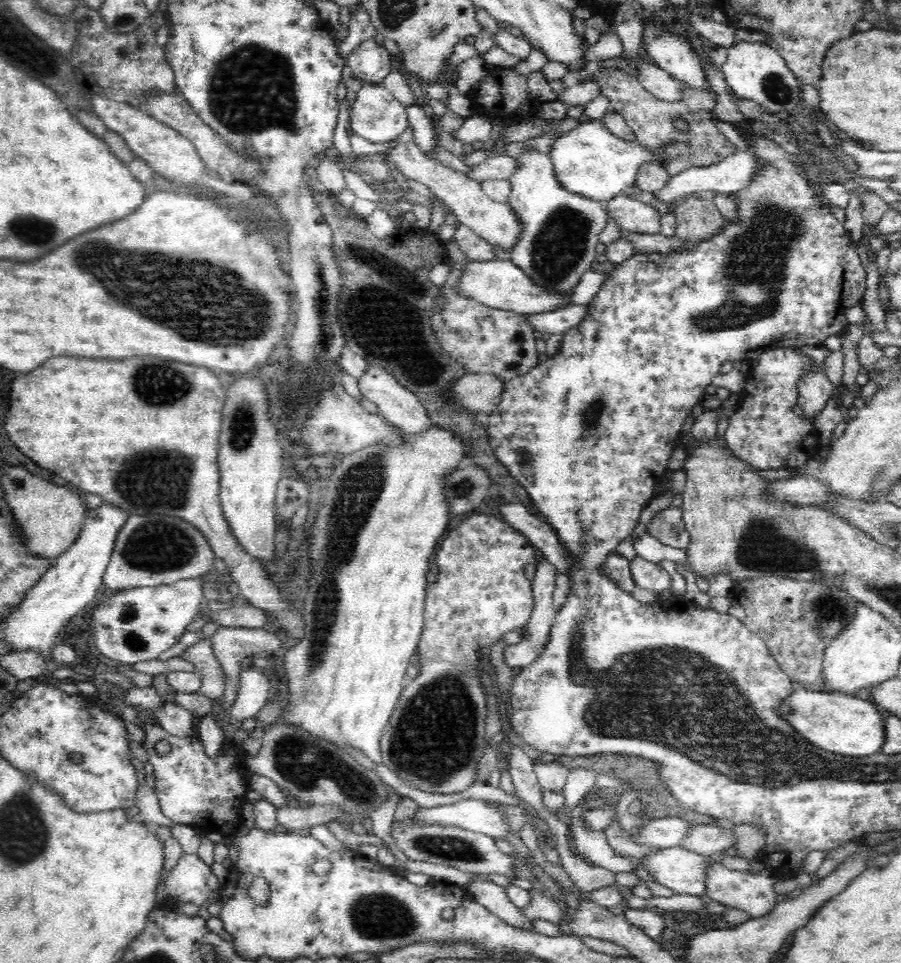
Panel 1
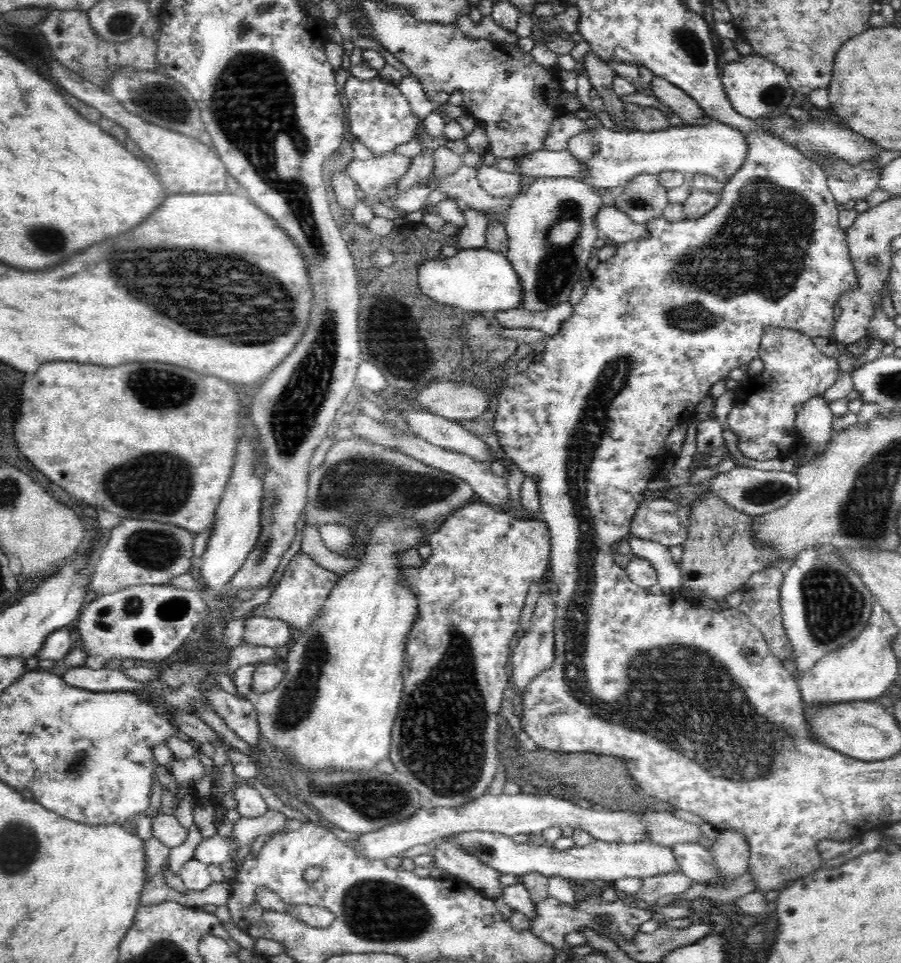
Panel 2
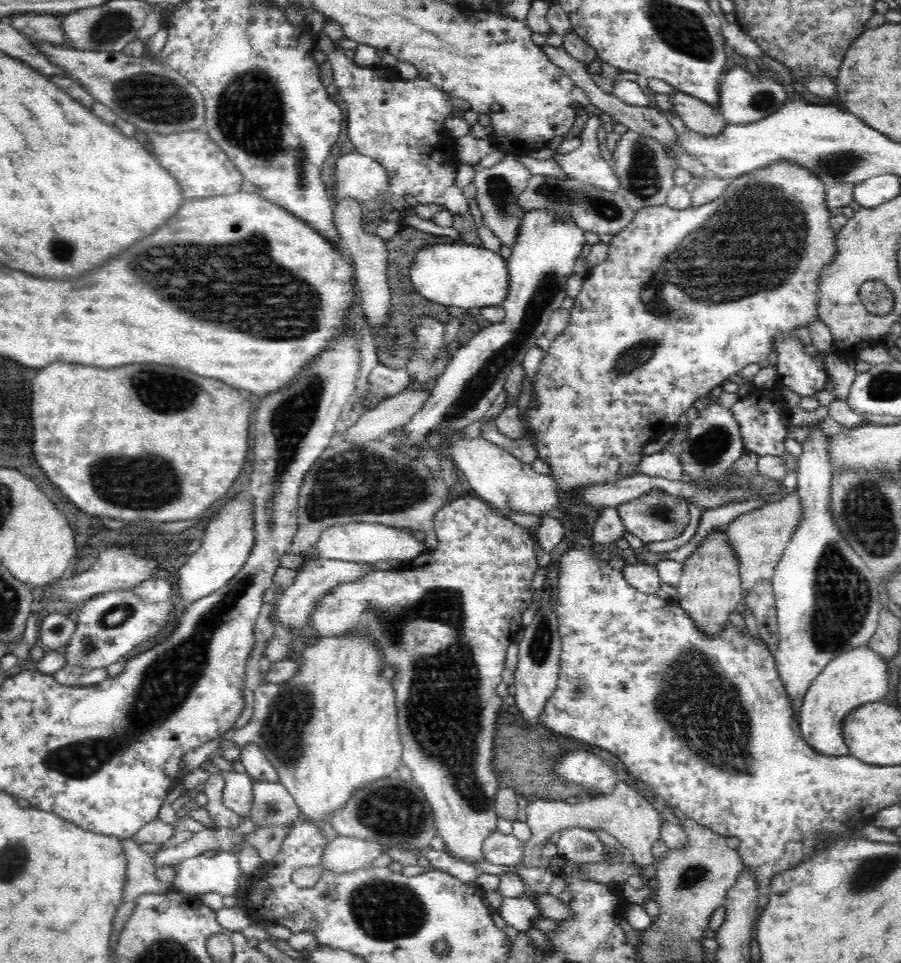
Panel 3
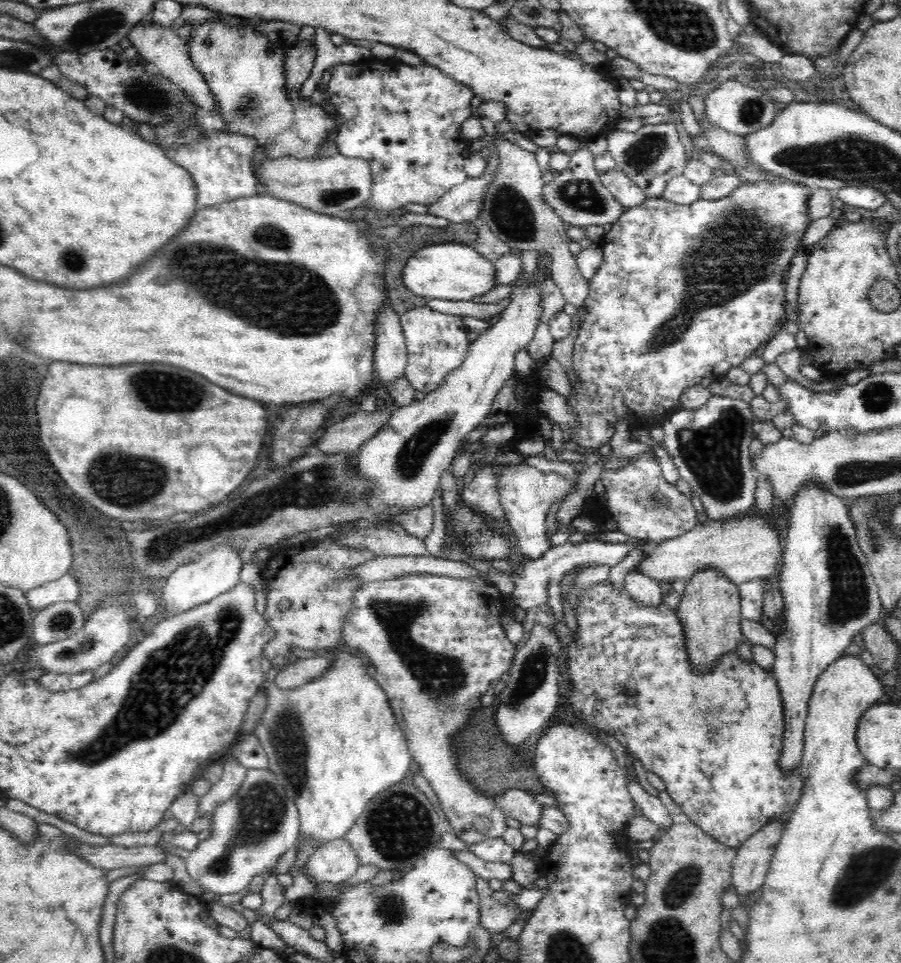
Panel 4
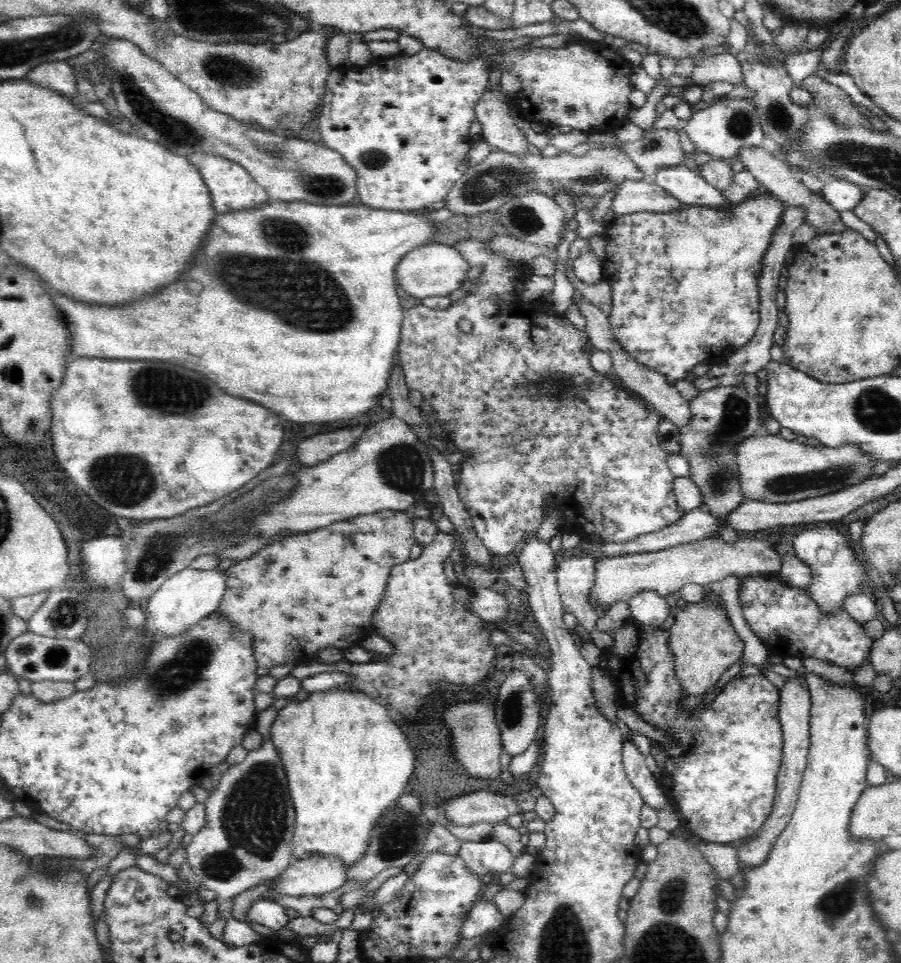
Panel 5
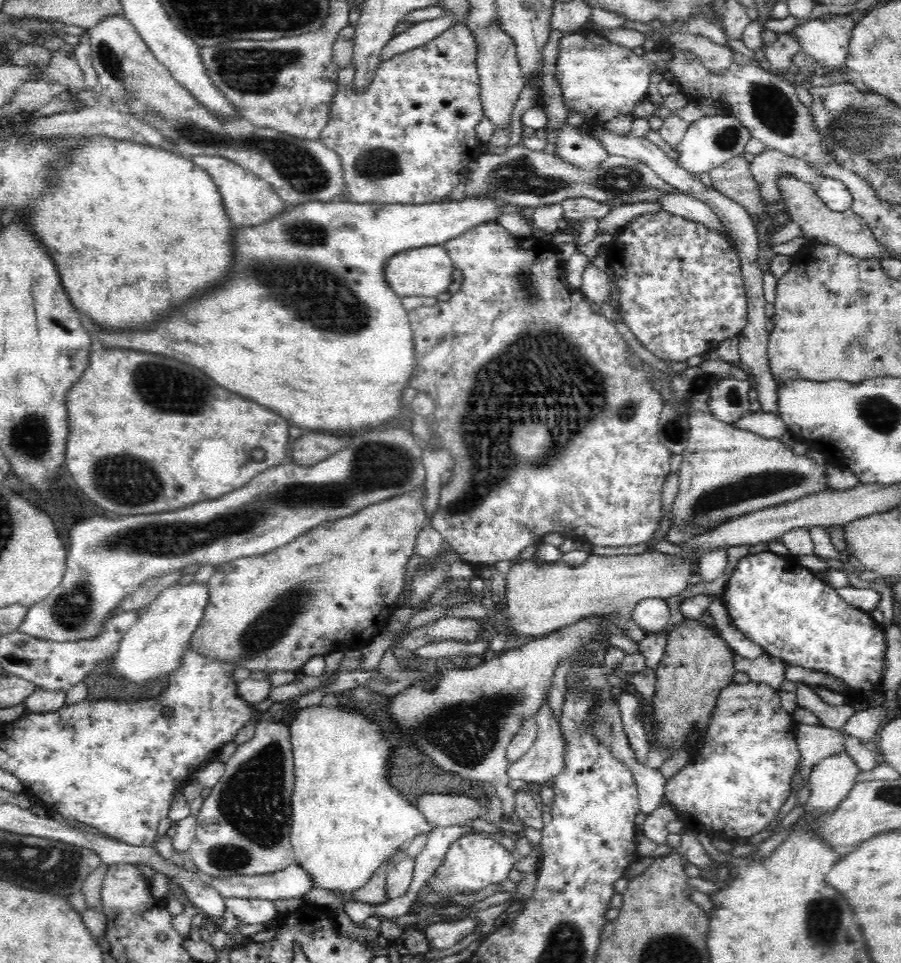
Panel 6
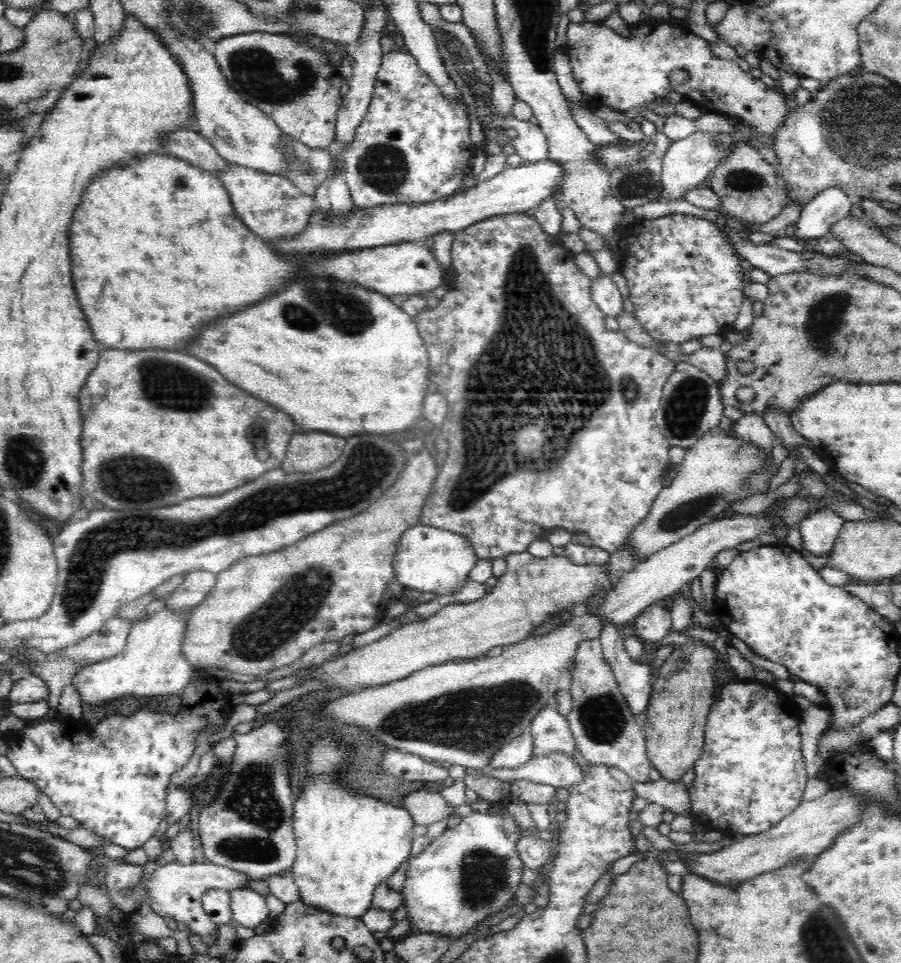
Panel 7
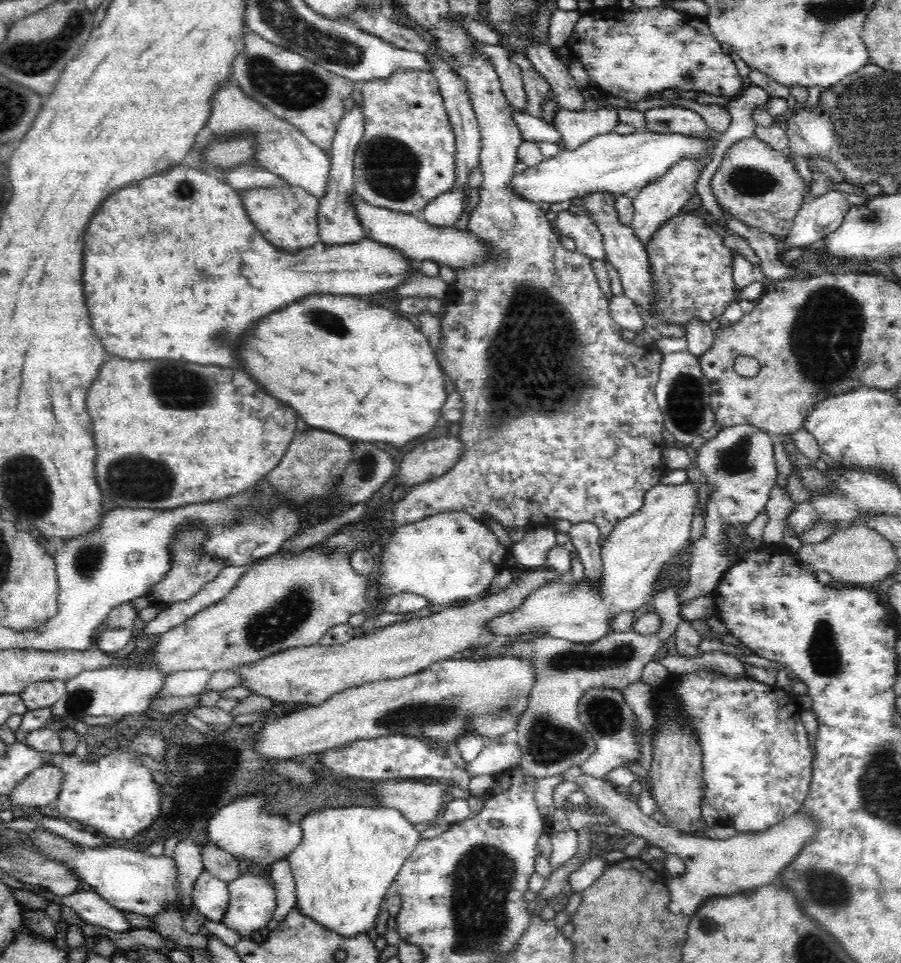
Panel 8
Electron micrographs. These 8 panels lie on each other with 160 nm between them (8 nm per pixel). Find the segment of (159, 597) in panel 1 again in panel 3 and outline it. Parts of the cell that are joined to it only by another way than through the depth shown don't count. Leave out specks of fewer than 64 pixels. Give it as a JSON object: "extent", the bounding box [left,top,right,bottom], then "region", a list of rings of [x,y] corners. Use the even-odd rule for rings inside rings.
{"extent":[60,589,174,668],"region":[[[132,589],[105,592],[100,596],[87,599],[79,613],[70,642],[60,650],[66,661],[65,667],[106,668],[109,664],[120,662],[120,656],[124,656],[136,644],[160,636],[160,632],[166,628],[166,624],[170,620],[172,610],[174,610],[172,602],[148,601],[142,599],[140,595],[136,595]],[[120,606],[129,606],[130,615],[120,624],[108,627],[103,622],[104,616],[118,610]]]}

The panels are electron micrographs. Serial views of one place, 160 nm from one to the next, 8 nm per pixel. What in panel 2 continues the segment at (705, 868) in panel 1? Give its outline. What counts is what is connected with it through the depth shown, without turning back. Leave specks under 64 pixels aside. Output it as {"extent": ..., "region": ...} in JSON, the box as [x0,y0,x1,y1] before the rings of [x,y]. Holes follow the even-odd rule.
{"extent":[428,831,681,881],"region":[[[466,831],[450,834],[443,838],[436,838],[428,844],[430,851],[437,847],[444,839],[456,842],[461,850],[468,851],[470,856],[476,856],[481,864],[486,864],[500,874],[523,877],[528,872],[538,872],[547,878],[562,876],[572,880],[604,880],[615,881],[624,878],[648,878],[658,874],[672,874],[681,872],[679,860],[674,849],[660,844],[647,842],[646,840],[635,843],[606,842],[594,839],[583,847],[572,847],[558,851],[550,843],[541,840],[533,840],[528,843],[518,843],[510,836],[492,831]]]}

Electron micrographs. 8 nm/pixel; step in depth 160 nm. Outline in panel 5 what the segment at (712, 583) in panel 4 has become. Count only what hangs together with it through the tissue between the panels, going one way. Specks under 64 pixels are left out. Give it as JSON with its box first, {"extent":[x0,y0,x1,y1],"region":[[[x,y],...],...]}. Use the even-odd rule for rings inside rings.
{"extent":[669,589,744,696],"region":[[[704,589],[701,601],[688,603],[684,610],[674,613],[670,627],[669,647],[675,654],[675,676],[687,689],[688,696],[708,692],[730,666],[741,660],[744,643],[728,620],[723,602],[715,592]]]}

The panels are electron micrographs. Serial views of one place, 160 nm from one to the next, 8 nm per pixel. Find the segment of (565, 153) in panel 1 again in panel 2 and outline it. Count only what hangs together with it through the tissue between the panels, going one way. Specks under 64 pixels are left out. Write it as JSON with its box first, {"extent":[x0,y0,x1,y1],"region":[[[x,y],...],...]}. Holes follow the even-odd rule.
{"extent":[565,121,746,189],"region":[[[720,121],[702,126],[677,125],[666,131],[650,132],[617,130],[606,122],[599,127],[587,127],[584,132],[572,136],[565,146],[565,152],[583,168],[582,183],[592,189],[623,186],[643,174],[662,171],[678,171],[689,177],[694,173],[709,174],[724,184],[744,164],[746,150],[744,135]]]}

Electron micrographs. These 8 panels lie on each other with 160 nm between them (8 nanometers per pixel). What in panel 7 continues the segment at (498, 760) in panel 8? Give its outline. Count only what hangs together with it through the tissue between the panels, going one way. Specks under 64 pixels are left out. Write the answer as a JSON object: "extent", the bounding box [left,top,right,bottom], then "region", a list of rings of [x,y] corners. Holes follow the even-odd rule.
{"extent":[490,731,533,768],"region":[[[527,731],[504,745],[490,760],[492,768],[518,768],[532,758],[533,738]]]}

